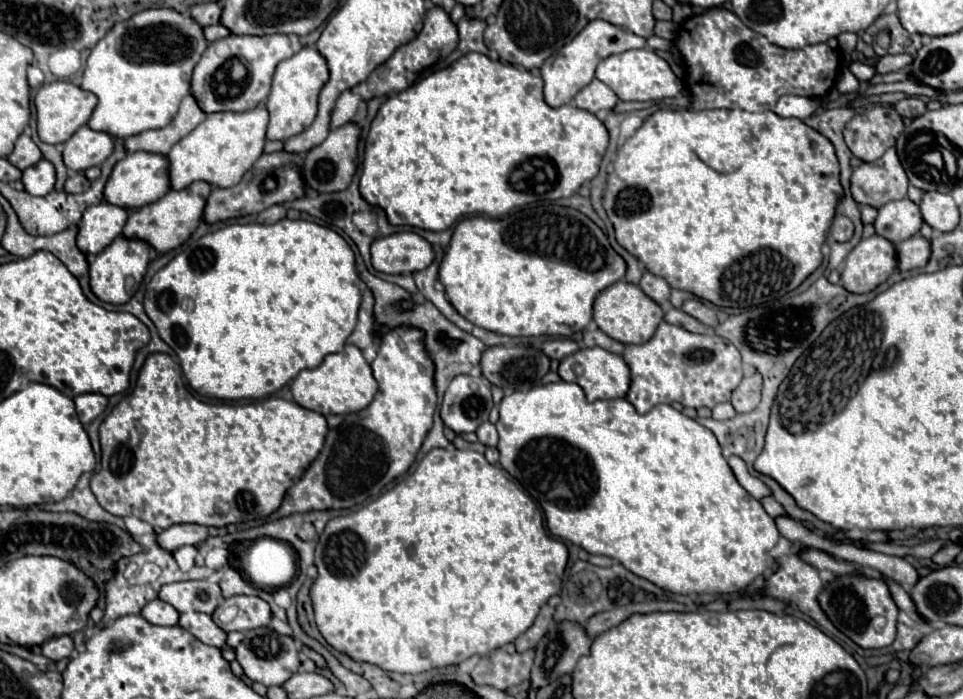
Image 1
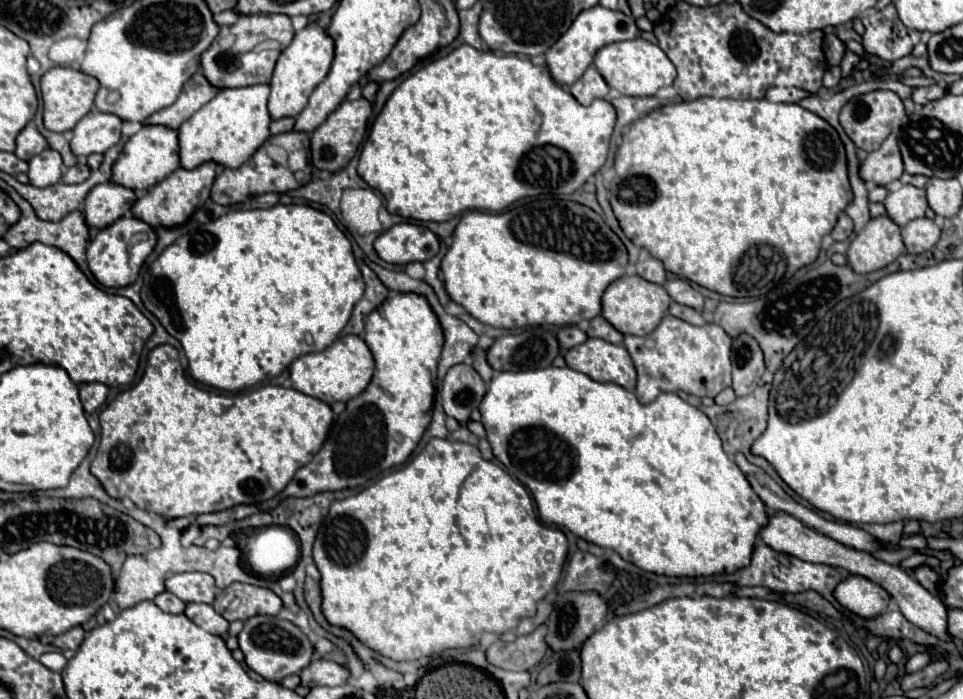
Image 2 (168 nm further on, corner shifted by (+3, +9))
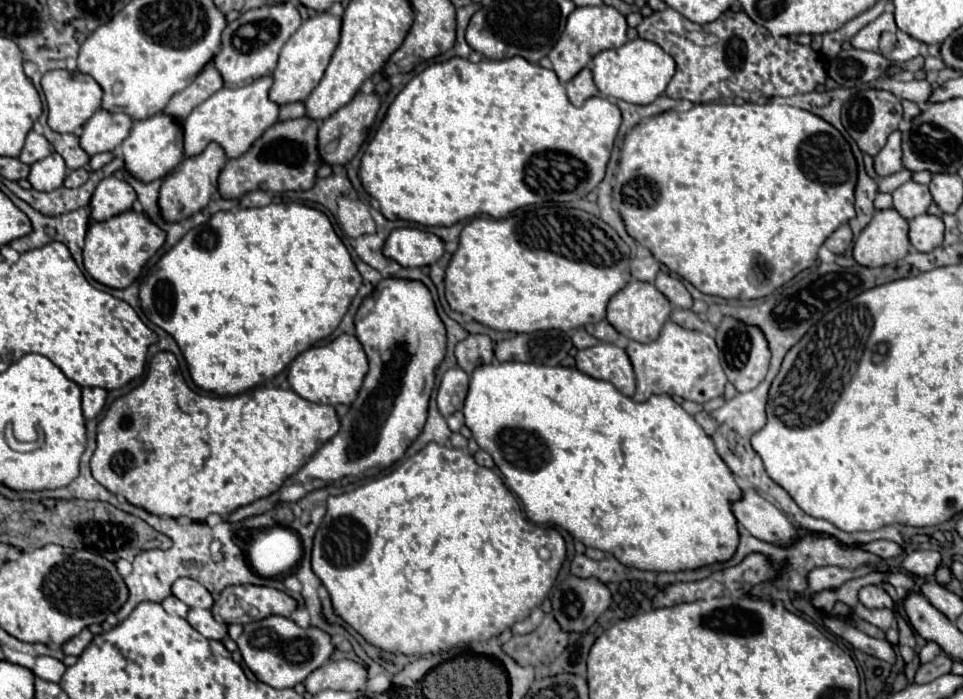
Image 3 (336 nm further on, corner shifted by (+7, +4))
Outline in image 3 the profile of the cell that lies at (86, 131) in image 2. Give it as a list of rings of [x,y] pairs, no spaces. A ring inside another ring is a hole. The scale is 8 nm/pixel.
[[[105,109],[97,111],[85,125],[79,135],[81,147],[89,155],[113,151],[129,135],[133,119],[125,113],[109,113]]]

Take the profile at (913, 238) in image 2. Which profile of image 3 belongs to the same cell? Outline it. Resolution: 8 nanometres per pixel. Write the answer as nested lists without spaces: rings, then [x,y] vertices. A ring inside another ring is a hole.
[[[917,215],[917,219],[911,219],[909,221],[909,239],[911,239],[911,245],[921,251],[921,253],[927,253],[927,251],[933,251],[935,247],[939,247],[943,243],[943,233],[945,233],[945,225],[941,221],[941,217],[935,217],[935,215]]]

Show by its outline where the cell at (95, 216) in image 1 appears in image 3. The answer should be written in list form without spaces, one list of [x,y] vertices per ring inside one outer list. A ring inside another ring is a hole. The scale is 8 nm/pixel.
[[[109,175],[97,185],[97,189],[91,197],[91,203],[89,203],[91,217],[95,221],[111,219],[113,215],[129,211],[135,199],[137,199],[137,195],[127,181],[115,177],[115,175]]]

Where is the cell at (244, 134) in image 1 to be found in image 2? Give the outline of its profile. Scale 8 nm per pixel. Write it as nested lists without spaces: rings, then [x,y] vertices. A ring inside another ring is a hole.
[[[257,84],[249,88],[225,88],[201,110],[197,110],[177,130],[179,134],[179,158],[181,168],[193,170],[205,162],[235,170],[269,138],[269,112],[267,112],[269,86]]]

